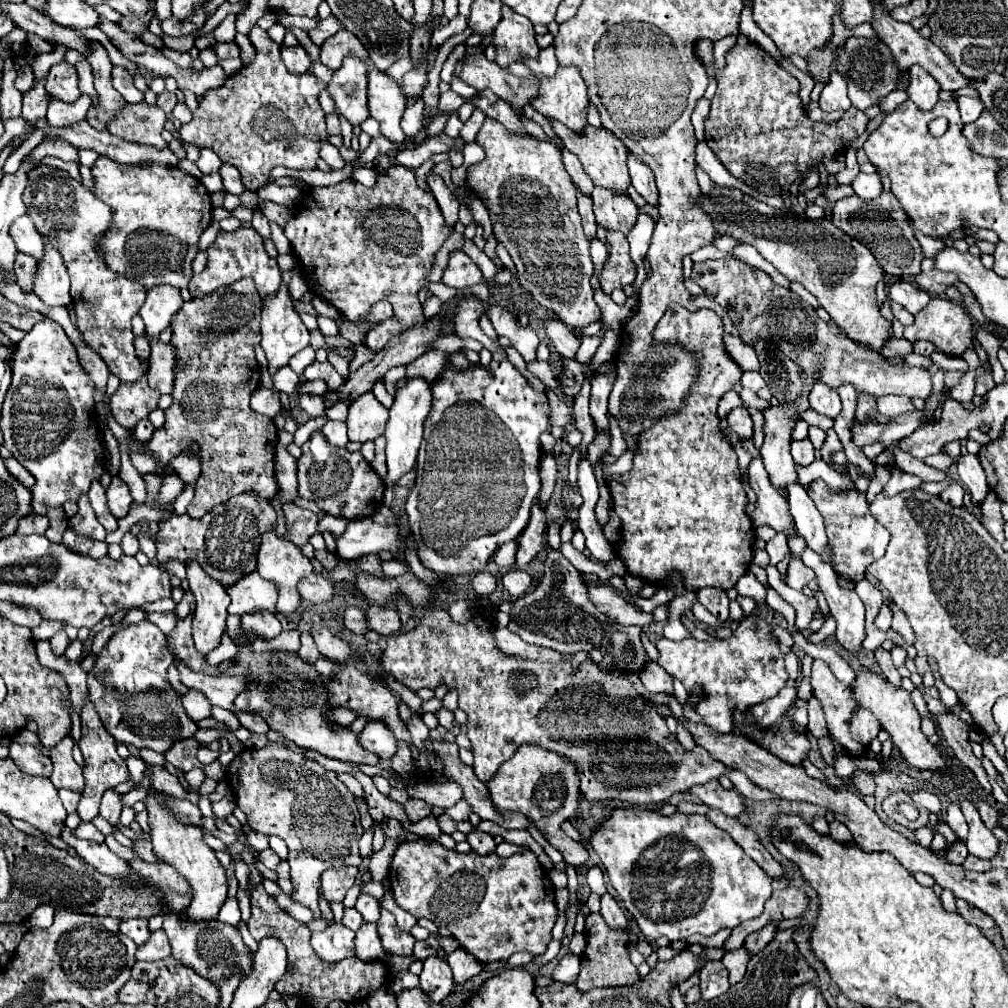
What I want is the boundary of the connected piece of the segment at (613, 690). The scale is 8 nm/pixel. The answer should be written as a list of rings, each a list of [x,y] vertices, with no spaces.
[[[431,607],[431,611],[423,615],[421,625],[389,637],[381,655],[383,667],[413,691],[421,687],[435,689],[439,683],[457,689],[461,709],[469,717],[467,737],[473,743],[473,769],[481,781],[487,783],[497,769],[513,757],[517,747],[525,743],[537,743],[549,751],[569,757],[579,769],[581,795],[587,801],[615,799],[629,805],[663,803],[673,793],[689,791],[695,785],[719,779],[731,771],[727,765],[709,759],[709,753],[705,753],[701,747],[685,751],[669,733],[665,719],[659,713],[653,713],[653,709],[645,709],[645,705],[641,705],[641,695],[633,689],[627,677],[601,671],[591,659],[575,667],[571,661],[541,663],[503,655],[495,647],[493,631],[495,625],[487,611],[479,609],[467,625],[457,625],[447,611],[441,607]]]

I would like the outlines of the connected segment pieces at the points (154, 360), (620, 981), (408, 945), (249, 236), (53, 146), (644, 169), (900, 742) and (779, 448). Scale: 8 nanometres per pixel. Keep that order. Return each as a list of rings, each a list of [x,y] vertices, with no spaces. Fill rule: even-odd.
[[[153,339],[149,343],[151,343],[151,365],[147,373],[149,387],[161,395],[169,395],[173,389],[177,351],[173,351],[171,343],[161,343],[159,339]]]
[[[591,913],[585,921],[585,935],[587,935],[587,947],[581,955],[581,971],[579,971],[579,977],[575,983],[577,989],[589,991],[593,987],[633,985],[641,979],[637,973],[637,967],[629,961],[625,933],[617,933],[617,931],[609,929],[599,913]]]
[[[381,907],[381,919],[377,921],[377,933],[387,953],[391,955],[411,955],[413,953],[413,943],[415,943],[413,935],[399,931],[395,925],[393,913],[389,913],[383,907]]]
[[[241,227],[235,233],[225,233],[221,231],[217,237],[217,243],[207,251],[209,253],[209,263],[205,271],[197,273],[191,283],[189,283],[189,293],[191,297],[205,297],[219,289],[221,285],[231,285],[243,277],[253,277],[257,291],[261,299],[265,299],[269,293],[277,293],[277,285],[281,283],[281,271],[277,267],[275,259],[269,259],[265,249],[263,249],[263,237],[255,229]]]
[[[55,139],[55,141],[43,141],[39,143],[31,155],[27,155],[27,159],[31,159],[35,165],[45,157],[45,155],[51,155],[51,157],[59,157],[63,161],[75,161],[79,163],[79,155],[77,155],[77,147],[73,147],[71,143],[63,141],[63,139]]]
[[[629,153],[629,157],[627,157],[627,169],[629,169],[631,183],[637,189],[637,193],[641,193],[647,199],[649,205],[657,207],[659,193],[657,193],[657,187],[655,187],[655,177],[653,177],[651,167],[641,157]]]
[[[861,669],[857,673],[857,679],[853,683],[853,693],[859,701],[861,707],[869,709],[875,713],[875,717],[879,717],[881,721],[881,727],[891,735],[895,747],[899,749],[901,757],[911,765],[911,767],[917,767],[917,769],[929,769],[929,771],[935,771],[935,773],[941,773],[941,771],[949,771],[949,765],[947,765],[947,759],[941,755],[941,751],[929,743],[929,739],[923,735],[921,731],[921,715],[917,713],[911,697],[907,691],[903,691],[901,687],[895,687],[895,685],[889,685],[881,675],[873,673],[873,671],[867,671],[867,669]]]
[[[777,405],[763,411],[765,443],[761,447],[761,459],[769,473],[769,481],[779,491],[787,489],[789,483],[797,483],[797,471],[789,453],[789,443],[791,429],[803,411],[805,409],[789,409],[789,405]]]

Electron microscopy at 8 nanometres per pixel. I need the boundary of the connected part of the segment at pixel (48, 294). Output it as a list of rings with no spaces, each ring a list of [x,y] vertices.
[[[49,237],[43,239],[45,239],[45,257],[37,265],[33,293],[45,305],[71,305],[73,301],[69,295],[69,273],[61,261],[61,255],[51,245],[51,239]]]

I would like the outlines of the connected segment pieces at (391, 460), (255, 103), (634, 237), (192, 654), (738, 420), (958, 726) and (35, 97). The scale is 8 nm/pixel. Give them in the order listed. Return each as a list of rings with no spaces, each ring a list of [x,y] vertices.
[[[419,375],[407,377],[405,387],[401,387],[395,393],[395,403],[389,409],[389,421],[387,421],[387,429],[385,429],[387,469],[389,469],[387,477],[385,477],[387,485],[395,487],[395,481],[415,467],[417,451],[419,451],[419,445],[423,441],[423,421],[427,419],[429,411],[431,411],[431,383]]]
[[[255,25],[249,39],[257,51],[253,63],[227,77],[223,87],[199,99],[193,119],[181,127],[181,139],[199,149],[213,149],[223,163],[235,165],[241,171],[243,185],[255,191],[269,181],[269,173],[277,165],[297,171],[313,169],[319,159],[317,149],[329,135],[325,131],[325,113],[317,101],[327,85],[311,73],[289,73],[281,61],[281,47],[261,27]]]
[[[639,213],[639,219],[637,219],[637,225],[635,229],[631,229],[631,233],[627,235],[629,243],[631,243],[631,257],[635,261],[635,265],[639,265],[637,269],[637,281],[635,285],[641,287],[641,283],[645,281],[645,267],[643,267],[643,259],[645,259],[645,253],[649,249],[649,241],[651,241],[651,233],[653,233],[653,219],[647,217],[645,213]]]
[[[191,615],[181,619],[175,629],[167,635],[167,649],[171,649],[173,657],[183,661],[189,669],[205,673],[205,675],[221,675],[219,667],[207,663],[205,655],[201,655],[191,639]]]
[[[737,407],[727,415],[727,423],[733,427],[735,433],[739,433],[741,437],[751,437],[753,435],[753,421],[751,415],[745,407]]]
[[[951,713],[949,715],[937,715],[935,719],[937,719],[937,725],[939,725],[939,731],[941,731],[943,739],[953,749],[955,757],[963,765],[967,765],[975,773],[979,785],[987,793],[991,793],[991,783],[989,783],[989,777],[987,777],[987,773],[985,773],[985,769],[981,765],[981,759],[977,759],[973,755],[973,751],[971,751],[971,743],[969,743],[969,729],[971,727],[965,725],[957,715],[951,715]]]
[[[45,79],[39,81],[31,91],[27,91],[23,95],[23,119],[27,119],[31,125],[37,119],[45,117],[45,113],[47,113],[47,103],[49,101],[45,101],[47,91],[43,89],[43,83],[45,83]]]

